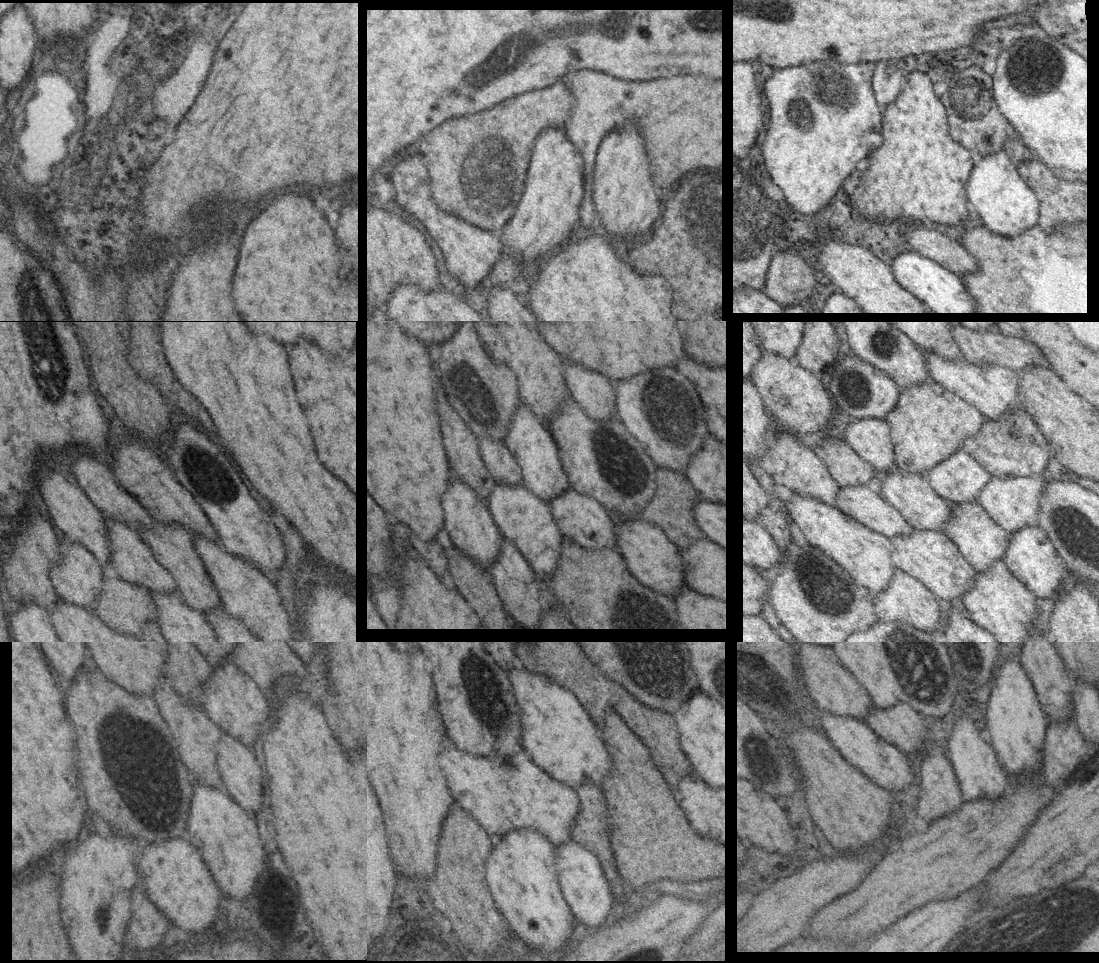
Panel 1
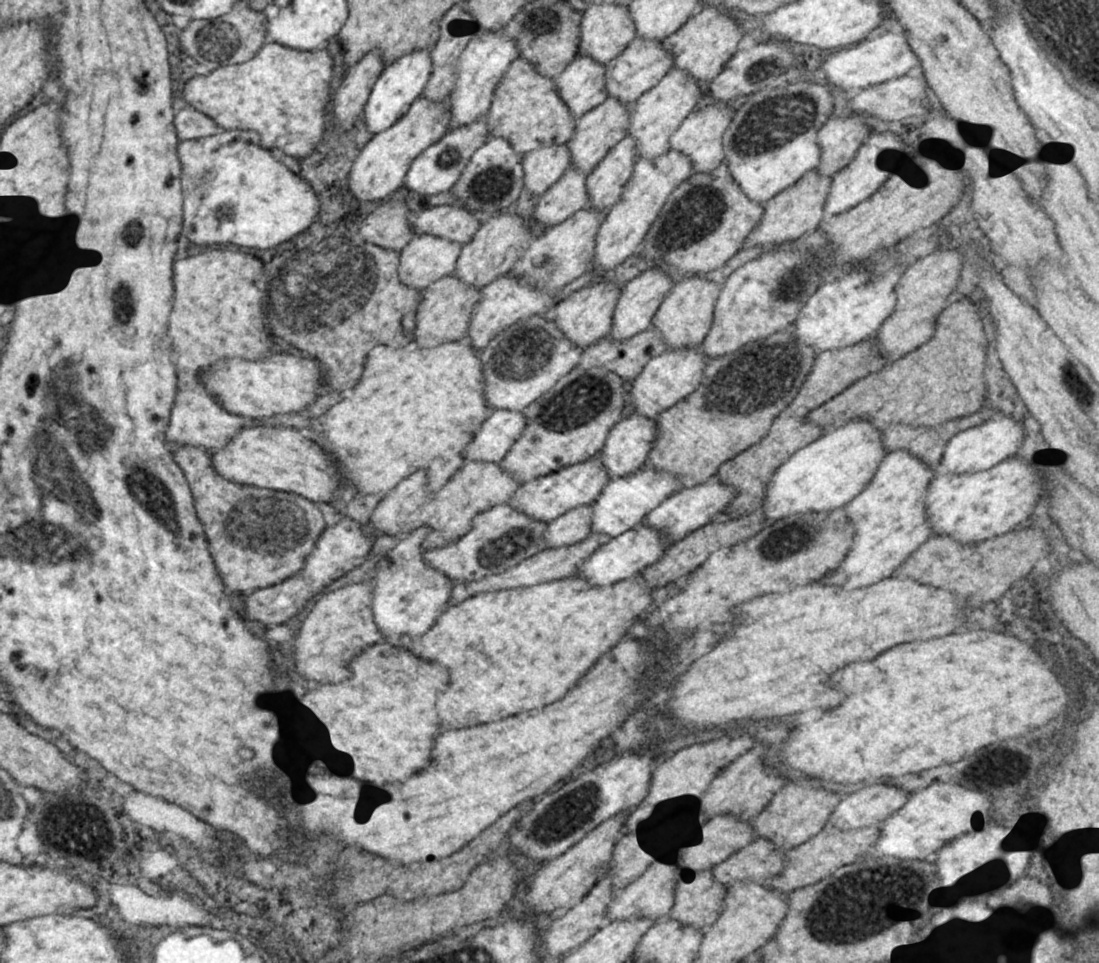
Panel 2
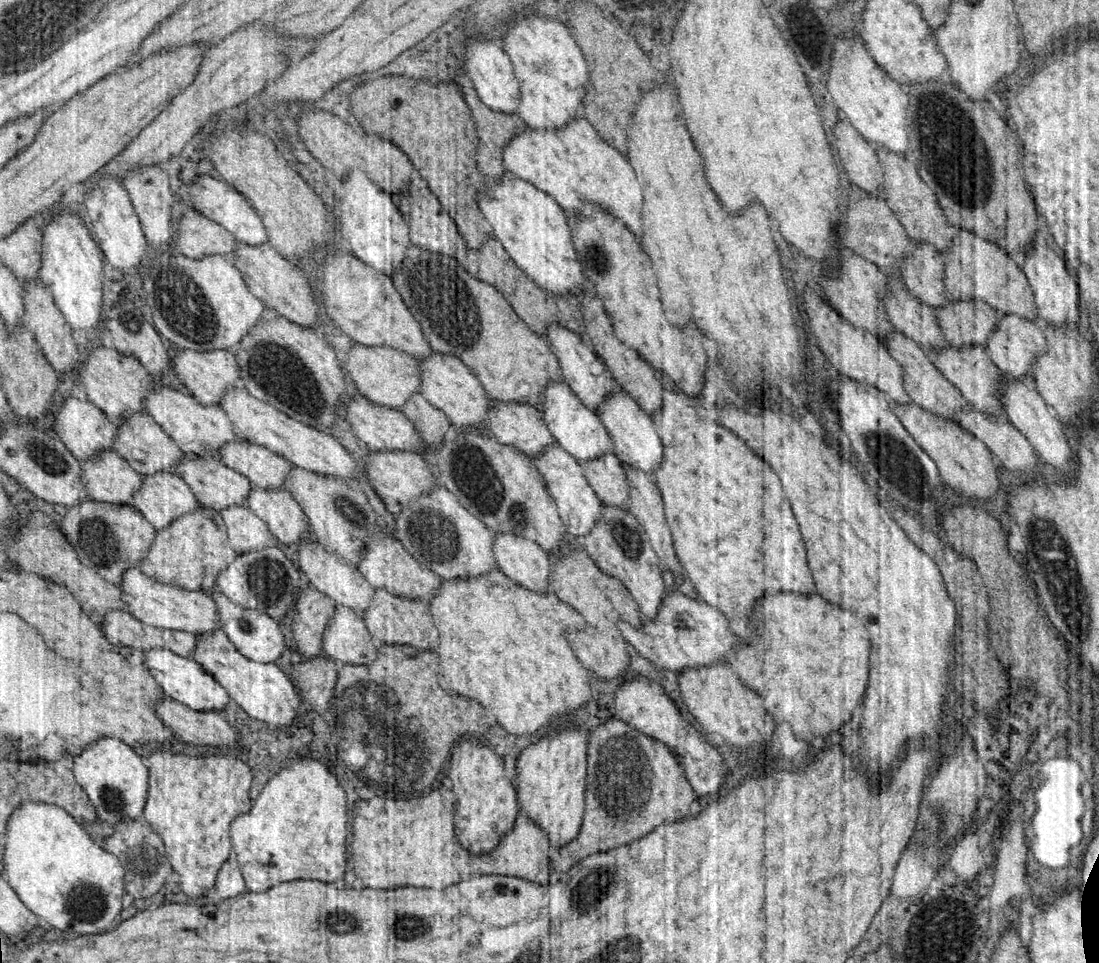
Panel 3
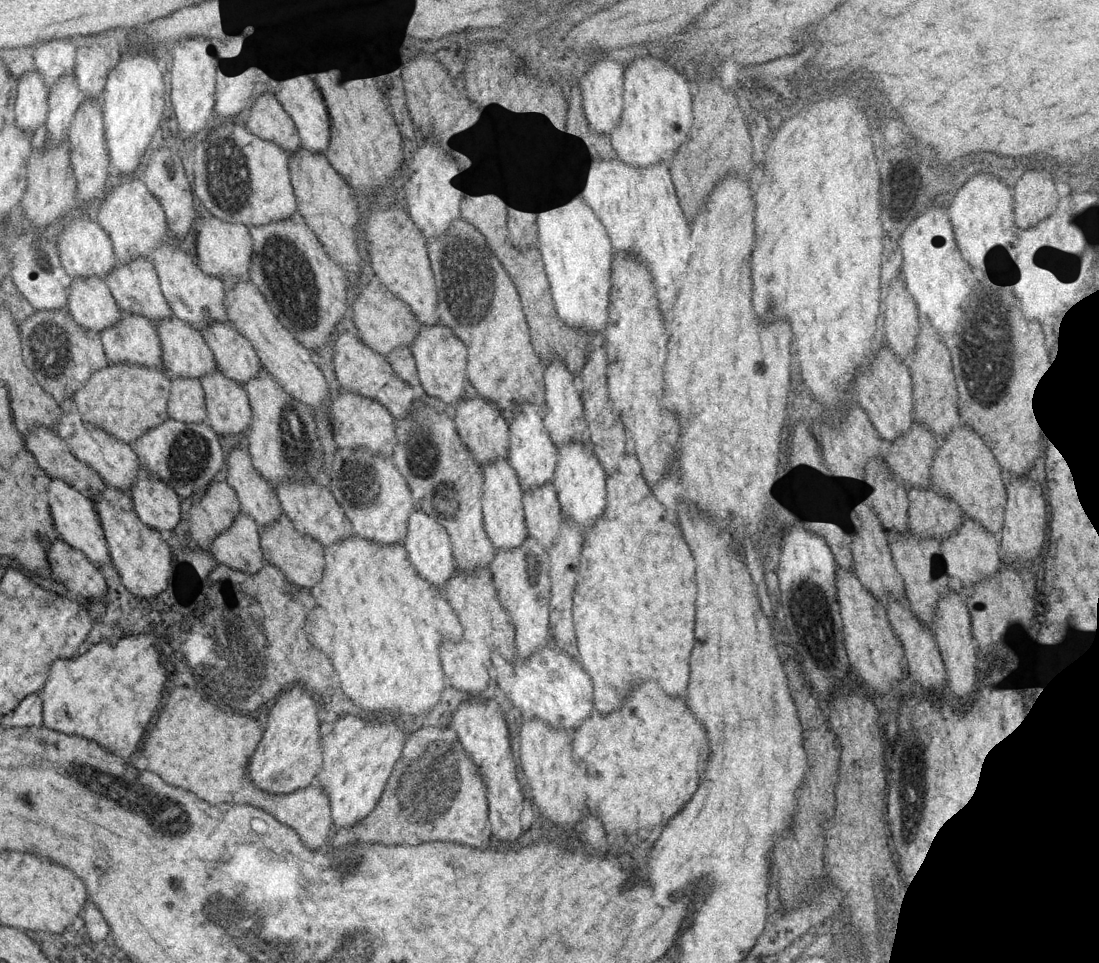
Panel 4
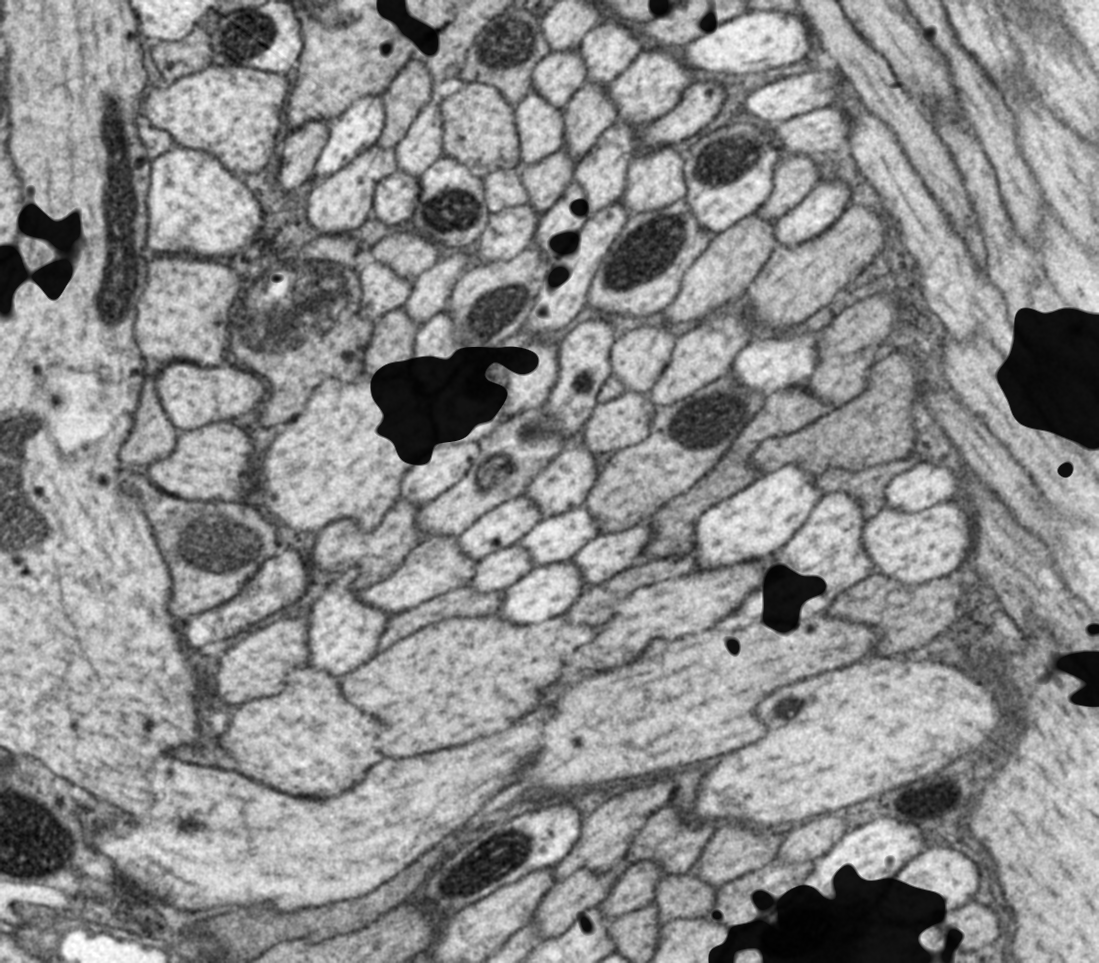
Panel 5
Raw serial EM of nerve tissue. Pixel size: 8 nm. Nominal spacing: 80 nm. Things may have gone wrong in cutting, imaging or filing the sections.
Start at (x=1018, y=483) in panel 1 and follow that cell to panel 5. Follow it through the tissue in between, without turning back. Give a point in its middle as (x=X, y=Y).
(x=562, y=73)

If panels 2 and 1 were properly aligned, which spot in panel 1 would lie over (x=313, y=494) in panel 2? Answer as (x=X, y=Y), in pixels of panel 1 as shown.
(x=518, y=214)

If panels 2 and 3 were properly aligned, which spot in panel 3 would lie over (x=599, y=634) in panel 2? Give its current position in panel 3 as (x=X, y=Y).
(x=701, y=428)

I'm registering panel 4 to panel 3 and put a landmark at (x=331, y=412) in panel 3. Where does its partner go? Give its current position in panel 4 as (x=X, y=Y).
(x=314, y=322)

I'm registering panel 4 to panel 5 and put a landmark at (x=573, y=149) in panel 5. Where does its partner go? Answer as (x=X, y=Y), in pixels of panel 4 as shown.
(x=171, y=328)

